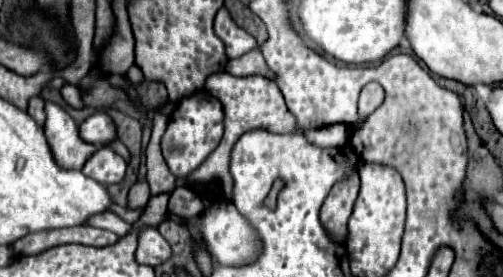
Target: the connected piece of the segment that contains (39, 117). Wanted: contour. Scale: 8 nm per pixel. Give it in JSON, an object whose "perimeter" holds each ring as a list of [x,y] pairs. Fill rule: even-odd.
{"perimeter":[[[32,97],[32,99],[30,99],[28,115],[34,115],[34,121],[38,121],[38,125],[44,125],[46,113],[44,113],[44,101],[42,101],[40,97]]]}

